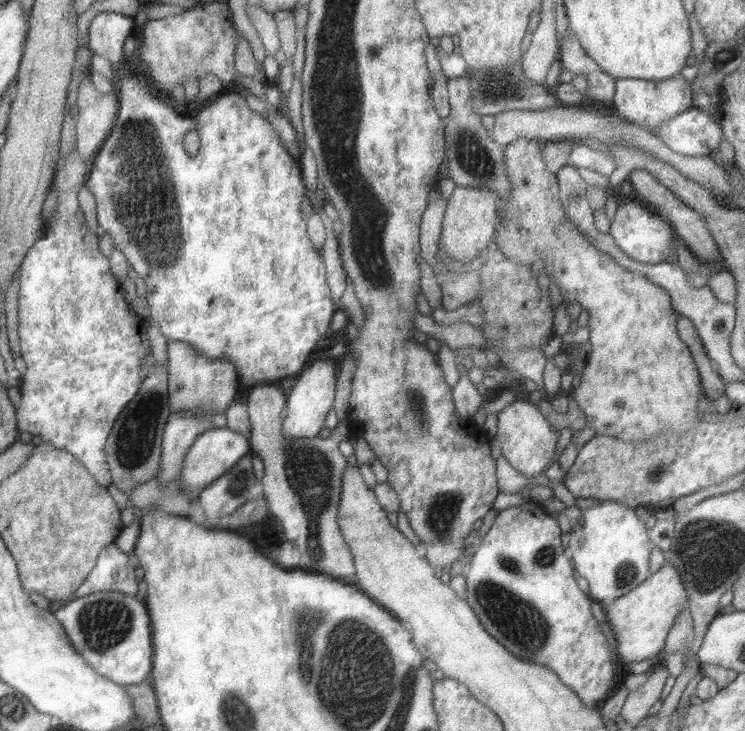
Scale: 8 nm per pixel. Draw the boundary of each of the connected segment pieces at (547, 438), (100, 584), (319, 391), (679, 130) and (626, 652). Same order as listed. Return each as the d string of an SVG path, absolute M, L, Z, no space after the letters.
M515 401L498 413L496 438L502 442L501 454L515 470L528 478L540 477L546 464L552 462L552 458L556 456L558 437L558 432L554 431L548 420L540 414L538 405Z
M114 543L104 549L96 569L82 588L74 592L74 600L104 591L124 592L135 597L140 592L138 586L140 580L136 576L136 568L132 566L132 556Z
M320 360L301 374L289 398L288 416L284 423L284 434L288 434L288 438L316 438L322 434L328 414L334 410L338 378L335 360Z
M696 106L658 124L653 132L674 152L720 158L720 142L723 141L721 123Z
M666 562L652 573L644 584L640 583L634 590L620 596L610 608L605 607L606 617L617 639L618 658L625 665L642 662L646 658L662 657L662 650L672 628L672 623L684 607L688 607L688 592L678 570Z

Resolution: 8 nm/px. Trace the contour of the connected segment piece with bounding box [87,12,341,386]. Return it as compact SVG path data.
M103 12L94 20L90 32L90 37L92 37L90 47L96 54L110 58L117 68L117 74L122 83L120 118L112 137L94 163L87 184L97 200L98 222L111 234L114 246L124 250L140 276L144 276L146 279L150 294L148 303L152 306L152 316L161 327L161 332L169 340L188 342L197 350L207 354L207 358L235 363L243 383L248 386L280 383L286 376L296 376L308 366L312 352L318 348L318 344L330 332L330 328L333 327L334 314L341 309L334 300L323 252L313 242L308 220L304 218L304 212L302 212L304 198L311 196L305 181L303 165L296 161L294 150L280 138L268 117L266 118L250 108L244 91L240 88L236 89L233 94L217 95L202 105L197 119L197 130L203 139L202 150L196 156L188 153L185 141L192 121L184 118L174 108L172 97L164 94L162 96L152 94L148 77L128 70L128 66L124 62L126 60L126 42L134 30L136 30L136 17L117 12Z

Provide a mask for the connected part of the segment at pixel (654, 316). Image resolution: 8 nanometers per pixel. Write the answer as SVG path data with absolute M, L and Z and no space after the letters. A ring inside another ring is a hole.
M517 139L510 144L506 144L503 147L504 154L506 154L506 163L508 169L508 175L510 175L510 181L512 181L512 192L510 192L510 198L499 198L498 201L498 221L497 233L495 234L496 243L500 250L504 251L512 261L518 261L524 265L533 264L534 260L541 258L546 260L546 270L548 270L548 277L550 281L556 282L560 287L562 297L568 298L570 302L579 302L582 310L588 311L590 320L587 326L590 328L590 344L592 345L592 354L586 362L584 374L578 379L578 384L571 390L572 397L577 401L578 405L584 410L586 414L586 427L590 427L596 431L598 435L608 435L612 437L618 437L622 441L644 441L646 439L656 438L656 435L660 433L668 433L668 429L672 429L674 433L686 433L692 429L692 425L696 421L700 421L700 418L704 417L699 415L697 411L697 401L699 400L700 394L703 393L701 384L701 375L699 369L695 364L694 358L692 357L691 351L688 346L680 339L680 335L676 331L678 313L672 306L669 292L654 284L648 276L640 274L640 272L632 272L623 266L620 266L610 254L598 250L592 242L588 242L574 226L574 222L570 220L570 216L566 214L564 210L564 204L560 198L559 180L557 174L548 170L547 162L543 158L543 143L536 142L535 139Z

